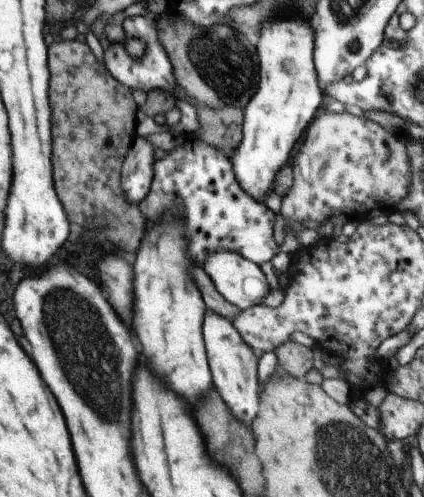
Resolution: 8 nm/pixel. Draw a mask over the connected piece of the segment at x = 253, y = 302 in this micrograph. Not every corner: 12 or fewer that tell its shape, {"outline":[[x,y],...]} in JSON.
{"outline":[[235,252],[201,265],[240,311],[269,293],[258,265]]}

